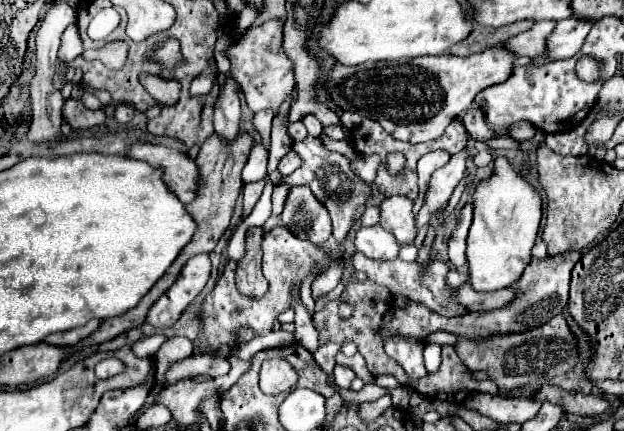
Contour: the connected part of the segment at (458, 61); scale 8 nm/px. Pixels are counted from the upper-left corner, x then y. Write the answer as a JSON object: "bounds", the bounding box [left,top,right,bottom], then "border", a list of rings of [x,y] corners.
{"bounds":[326,46,514,144],"border":[[[496,46],[496,48],[488,48],[484,52],[478,54],[470,54],[466,58],[458,58],[458,56],[420,56],[414,60],[396,60],[396,62],[378,62],[378,64],[358,64],[354,68],[350,66],[334,66],[330,80],[326,82],[326,88],[332,96],[332,100],[342,108],[342,110],[356,110],[366,118],[378,120],[382,124],[382,128],[392,134],[398,140],[410,140],[412,144],[416,142],[430,142],[434,138],[438,138],[444,128],[464,110],[470,108],[474,96],[494,84],[506,82],[512,76],[512,66],[514,62],[514,54],[504,48],[504,46]]]}

